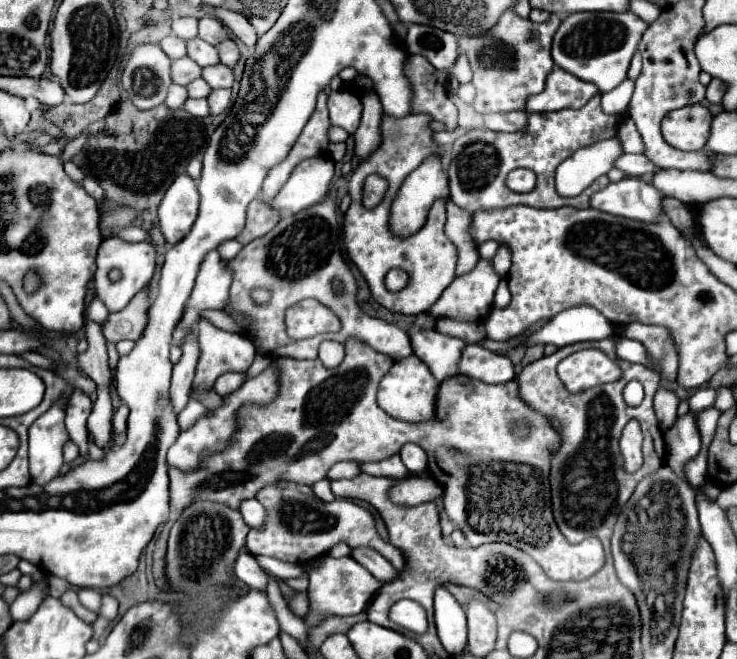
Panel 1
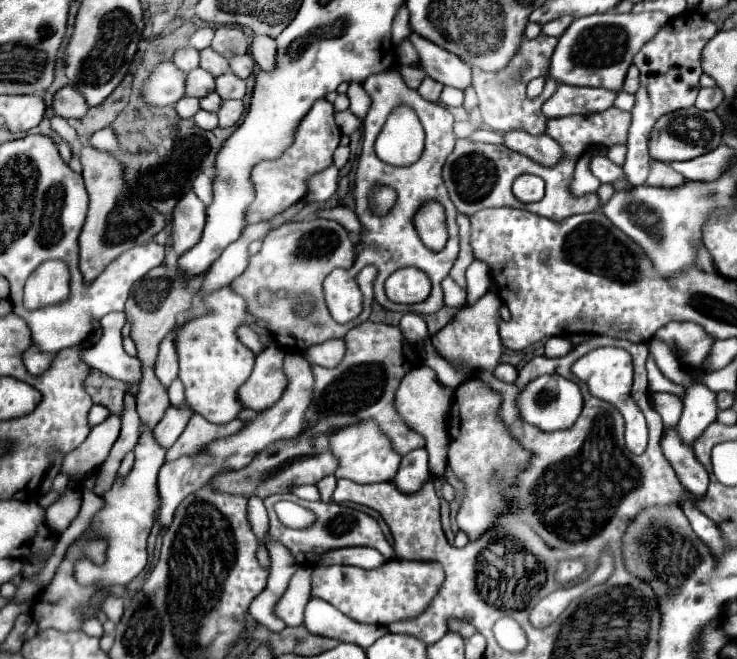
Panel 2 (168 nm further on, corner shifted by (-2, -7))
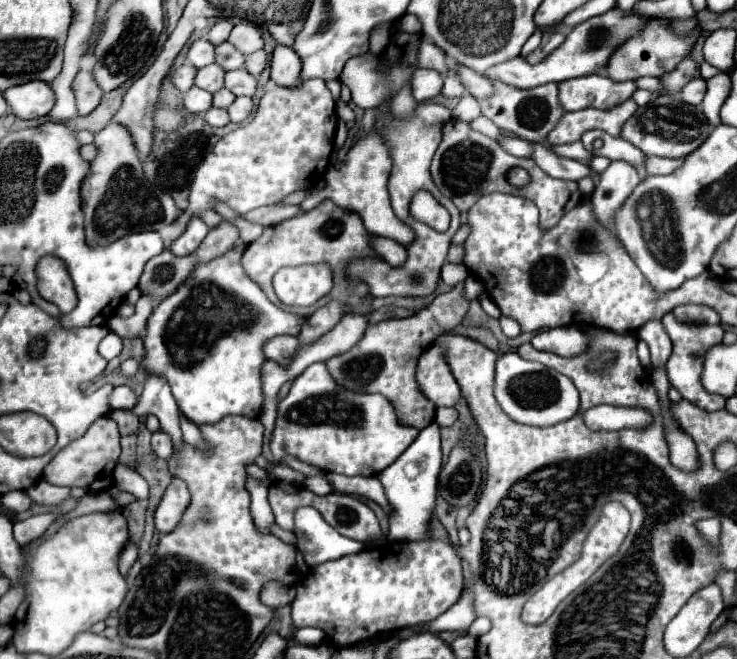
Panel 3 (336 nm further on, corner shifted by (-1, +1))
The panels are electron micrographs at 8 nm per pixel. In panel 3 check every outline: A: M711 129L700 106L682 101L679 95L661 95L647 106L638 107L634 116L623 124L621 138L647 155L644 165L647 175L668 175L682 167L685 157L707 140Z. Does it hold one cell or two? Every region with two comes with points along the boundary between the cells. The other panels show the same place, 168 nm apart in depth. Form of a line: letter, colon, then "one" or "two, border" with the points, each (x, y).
A: two, border (647, 157), (652, 155), (671, 158), (684, 157)

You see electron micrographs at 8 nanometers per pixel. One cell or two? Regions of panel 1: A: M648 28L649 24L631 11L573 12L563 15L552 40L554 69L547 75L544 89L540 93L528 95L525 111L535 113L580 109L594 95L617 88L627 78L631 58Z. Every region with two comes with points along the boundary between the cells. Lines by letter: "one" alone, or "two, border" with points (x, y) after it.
A: two, border (555, 66), (564, 68), (572, 74), (592, 82), (599, 92)

